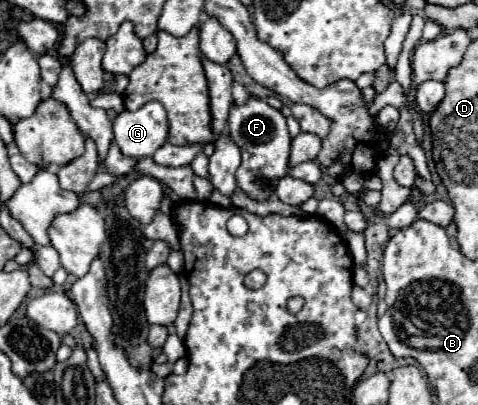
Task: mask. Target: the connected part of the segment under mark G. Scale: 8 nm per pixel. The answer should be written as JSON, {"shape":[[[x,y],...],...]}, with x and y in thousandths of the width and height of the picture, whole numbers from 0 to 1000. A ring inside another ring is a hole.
{"shape":[[[312,252],[282,277],[257,272],[236,301],[236,331],[262,385],[320,385],[354,336],[345,267],[333,252]]]}

